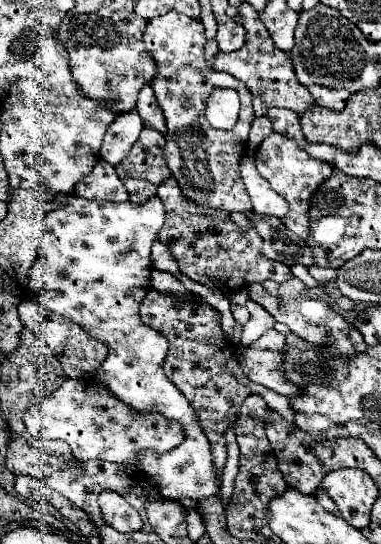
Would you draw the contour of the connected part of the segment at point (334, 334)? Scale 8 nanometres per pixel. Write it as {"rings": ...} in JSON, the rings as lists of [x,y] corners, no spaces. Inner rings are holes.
{"rings":[[[293,277],[285,283],[273,283],[273,281],[251,283],[247,287],[247,295],[253,301],[257,301],[261,307],[265,307],[275,317],[275,321],[285,323],[297,337],[301,337],[305,341],[331,347],[341,355],[353,355],[353,353],[365,351],[365,341],[363,341],[361,333],[351,323],[347,323],[333,307],[329,307],[327,301],[309,297],[305,293],[305,289],[309,289],[309,287],[301,279]]]}

